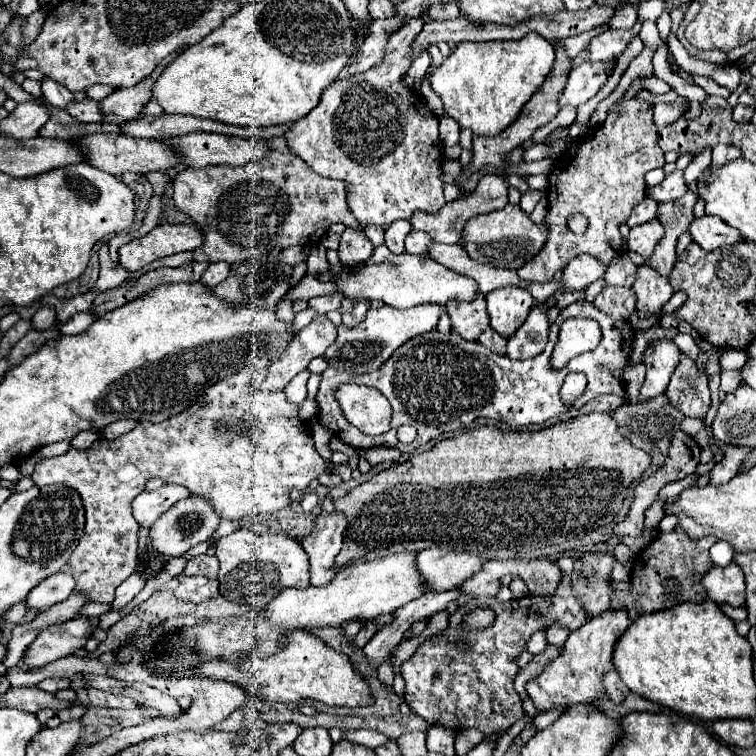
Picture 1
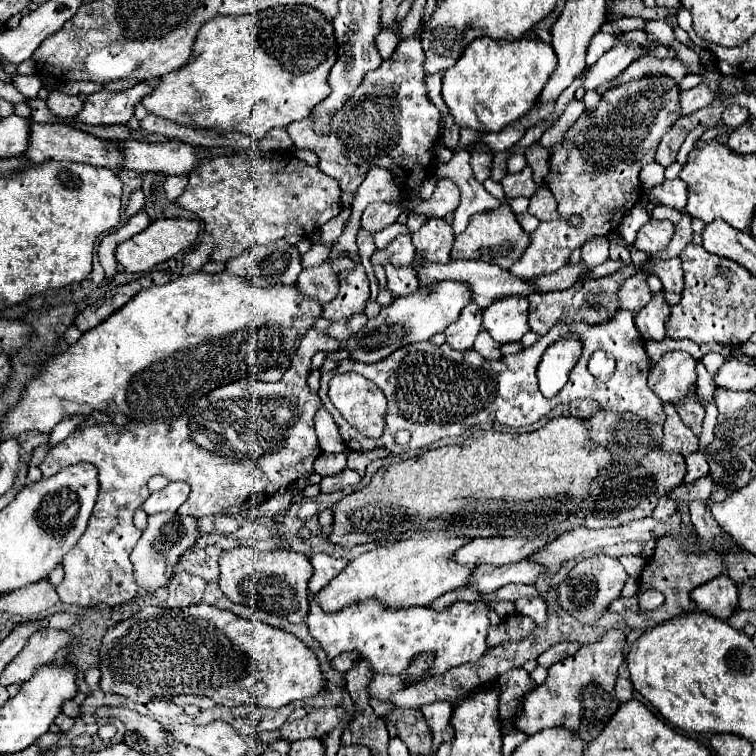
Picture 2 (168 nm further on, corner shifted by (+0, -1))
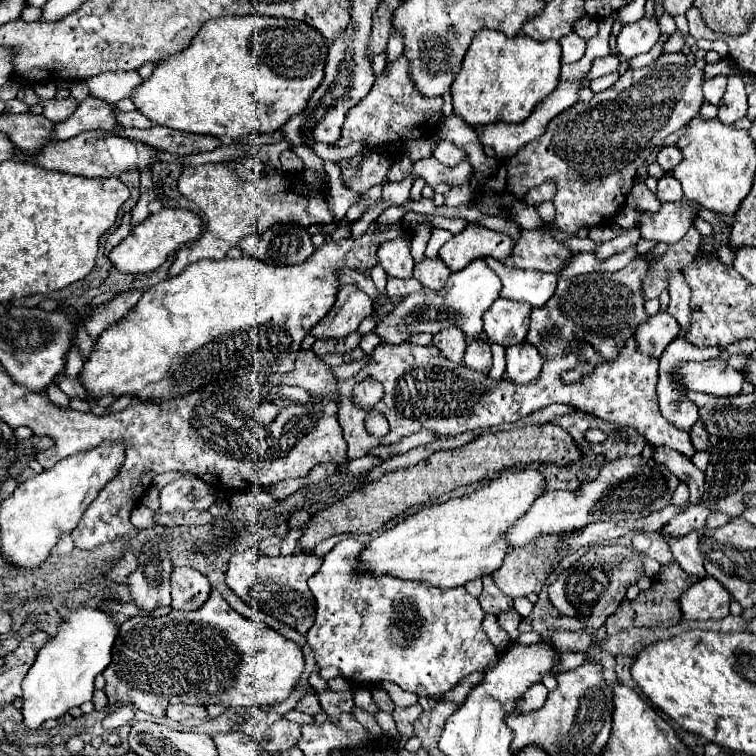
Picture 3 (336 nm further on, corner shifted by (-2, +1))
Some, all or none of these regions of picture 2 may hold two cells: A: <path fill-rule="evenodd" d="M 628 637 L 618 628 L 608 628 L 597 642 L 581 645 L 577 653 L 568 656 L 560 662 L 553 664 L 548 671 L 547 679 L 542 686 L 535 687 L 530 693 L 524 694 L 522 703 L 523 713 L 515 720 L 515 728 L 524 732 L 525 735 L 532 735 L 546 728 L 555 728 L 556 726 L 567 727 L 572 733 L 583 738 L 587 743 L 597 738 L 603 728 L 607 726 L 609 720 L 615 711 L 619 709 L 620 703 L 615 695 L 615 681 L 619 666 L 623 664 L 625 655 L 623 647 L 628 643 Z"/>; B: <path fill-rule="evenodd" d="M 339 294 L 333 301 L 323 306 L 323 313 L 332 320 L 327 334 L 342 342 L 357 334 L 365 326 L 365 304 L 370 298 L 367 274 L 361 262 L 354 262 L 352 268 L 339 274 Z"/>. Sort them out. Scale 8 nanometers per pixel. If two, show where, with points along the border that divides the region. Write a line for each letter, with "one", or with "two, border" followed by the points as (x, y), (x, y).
A: one
B: two, border (363, 311), (360, 310), (348, 317), (332, 322)

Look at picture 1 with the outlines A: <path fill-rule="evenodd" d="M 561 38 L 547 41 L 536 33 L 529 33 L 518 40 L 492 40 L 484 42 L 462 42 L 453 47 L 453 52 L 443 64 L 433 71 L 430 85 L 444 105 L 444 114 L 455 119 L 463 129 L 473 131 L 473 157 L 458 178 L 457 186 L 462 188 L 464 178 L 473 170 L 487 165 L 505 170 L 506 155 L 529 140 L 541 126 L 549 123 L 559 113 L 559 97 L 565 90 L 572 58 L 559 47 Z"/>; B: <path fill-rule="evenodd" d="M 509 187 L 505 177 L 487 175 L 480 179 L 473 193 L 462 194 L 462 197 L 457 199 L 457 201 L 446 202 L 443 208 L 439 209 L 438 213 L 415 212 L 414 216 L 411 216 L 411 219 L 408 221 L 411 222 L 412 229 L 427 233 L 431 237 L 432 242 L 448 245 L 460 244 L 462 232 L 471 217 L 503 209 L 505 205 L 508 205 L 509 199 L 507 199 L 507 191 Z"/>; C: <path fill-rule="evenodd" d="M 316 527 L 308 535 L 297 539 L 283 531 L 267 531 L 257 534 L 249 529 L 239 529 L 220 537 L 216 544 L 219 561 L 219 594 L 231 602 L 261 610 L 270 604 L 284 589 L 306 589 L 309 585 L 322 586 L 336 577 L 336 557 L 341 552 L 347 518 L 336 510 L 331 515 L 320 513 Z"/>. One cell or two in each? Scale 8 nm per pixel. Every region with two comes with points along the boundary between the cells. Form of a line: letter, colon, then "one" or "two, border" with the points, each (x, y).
A: two, border (552, 42), (555, 57), (551, 69), (515, 118), (497, 134), (474, 136)
B: one
C: two, border (297, 539), (307, 556), (309, 581), (311, 584)

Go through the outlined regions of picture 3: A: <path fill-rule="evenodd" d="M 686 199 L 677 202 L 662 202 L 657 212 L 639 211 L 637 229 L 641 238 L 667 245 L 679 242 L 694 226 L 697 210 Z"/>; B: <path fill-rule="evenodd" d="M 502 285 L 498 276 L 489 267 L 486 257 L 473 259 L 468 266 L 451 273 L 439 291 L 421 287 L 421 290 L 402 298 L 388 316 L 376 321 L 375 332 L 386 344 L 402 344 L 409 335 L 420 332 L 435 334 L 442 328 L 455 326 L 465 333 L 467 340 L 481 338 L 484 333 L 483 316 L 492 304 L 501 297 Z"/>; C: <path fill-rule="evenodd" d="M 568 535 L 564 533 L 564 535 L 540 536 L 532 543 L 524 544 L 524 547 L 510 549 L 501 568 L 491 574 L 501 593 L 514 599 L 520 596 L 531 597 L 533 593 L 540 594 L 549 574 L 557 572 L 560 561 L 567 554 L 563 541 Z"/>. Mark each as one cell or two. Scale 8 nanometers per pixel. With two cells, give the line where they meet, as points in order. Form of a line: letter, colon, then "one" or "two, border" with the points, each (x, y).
A: one
B: one
C: one

